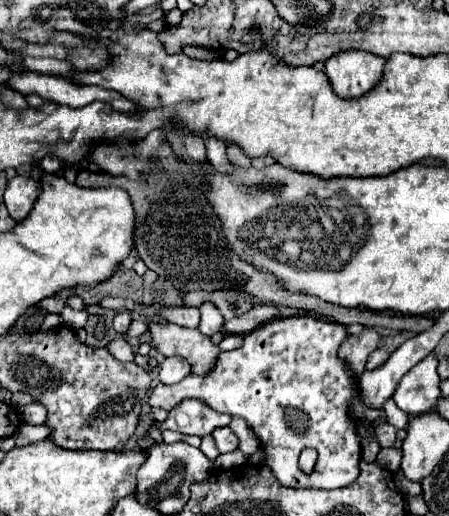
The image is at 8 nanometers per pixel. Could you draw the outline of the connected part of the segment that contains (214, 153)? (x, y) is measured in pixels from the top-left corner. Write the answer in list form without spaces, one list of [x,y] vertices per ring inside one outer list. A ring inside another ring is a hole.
[[[202,132],[202,138],[204,138],[206,150],[208,150],[208,160],[216,166],[216,170],[220,170],[220,172],[232,172],[230,160],[226,158],[226,144],[220,138],[210,136],[208,132]]]

